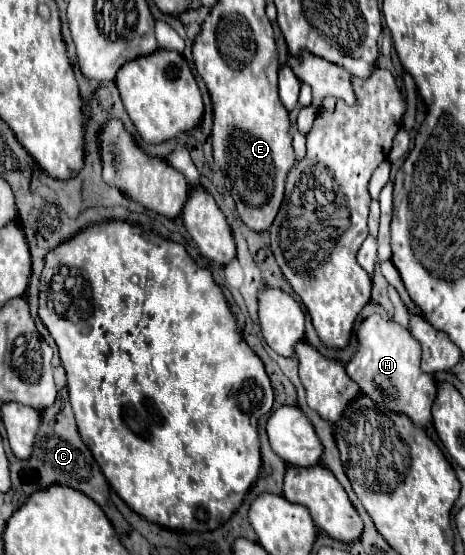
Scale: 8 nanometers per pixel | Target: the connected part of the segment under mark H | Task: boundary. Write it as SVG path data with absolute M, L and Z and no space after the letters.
M373 314L373 316L365 318L357 330L357 352L345 364L345 368L347 368L349 378L359 384L361 392L371 396L377 404L383 404L383 408L407 414L419 428L431 422L431 406L435 400L437 382L431 374L425 374L421 370L421 348L419 348L419 342L411 336L411 332L407 328L399 326L393 320L385 320L381 314Z

